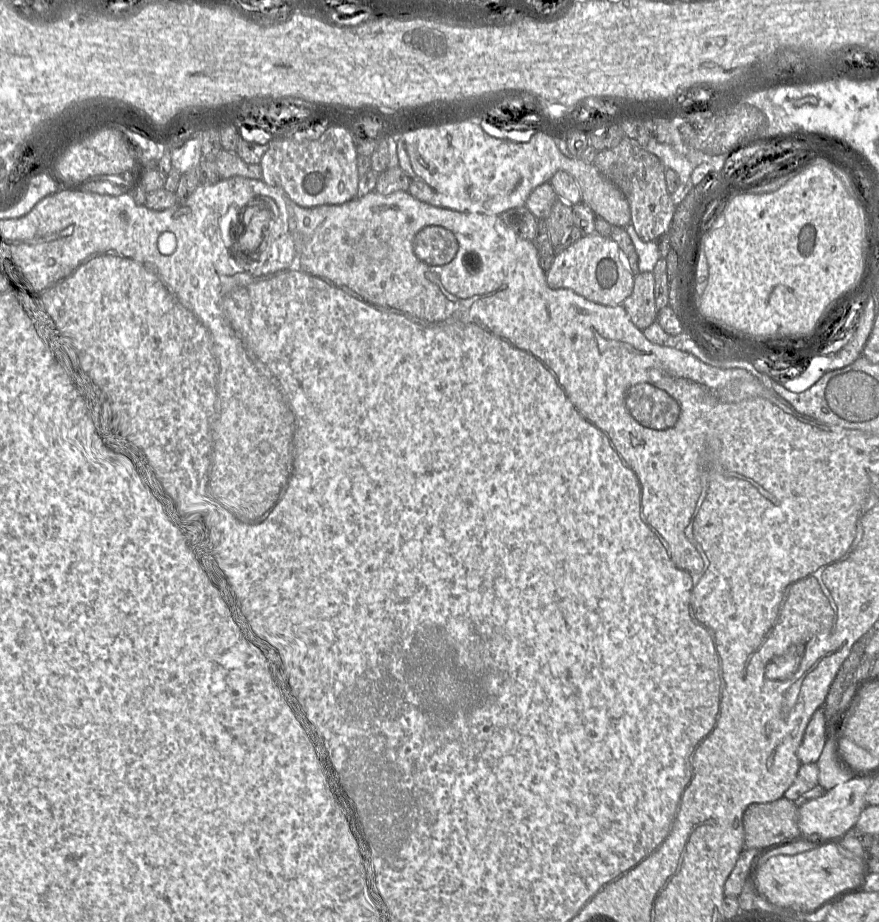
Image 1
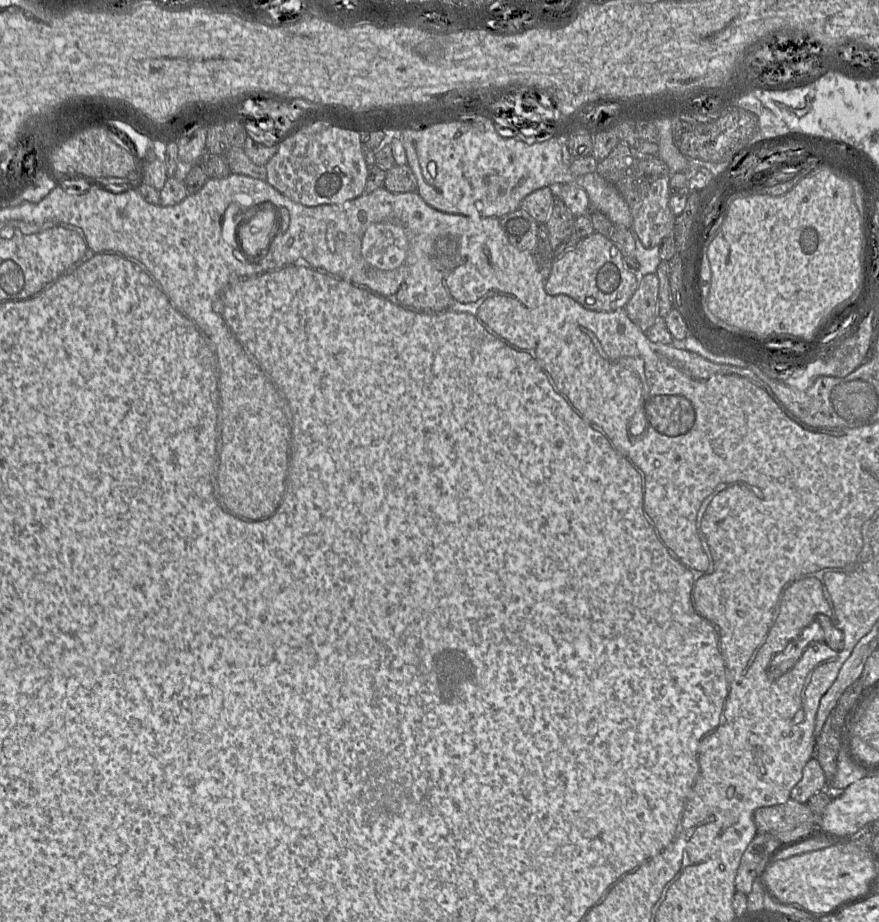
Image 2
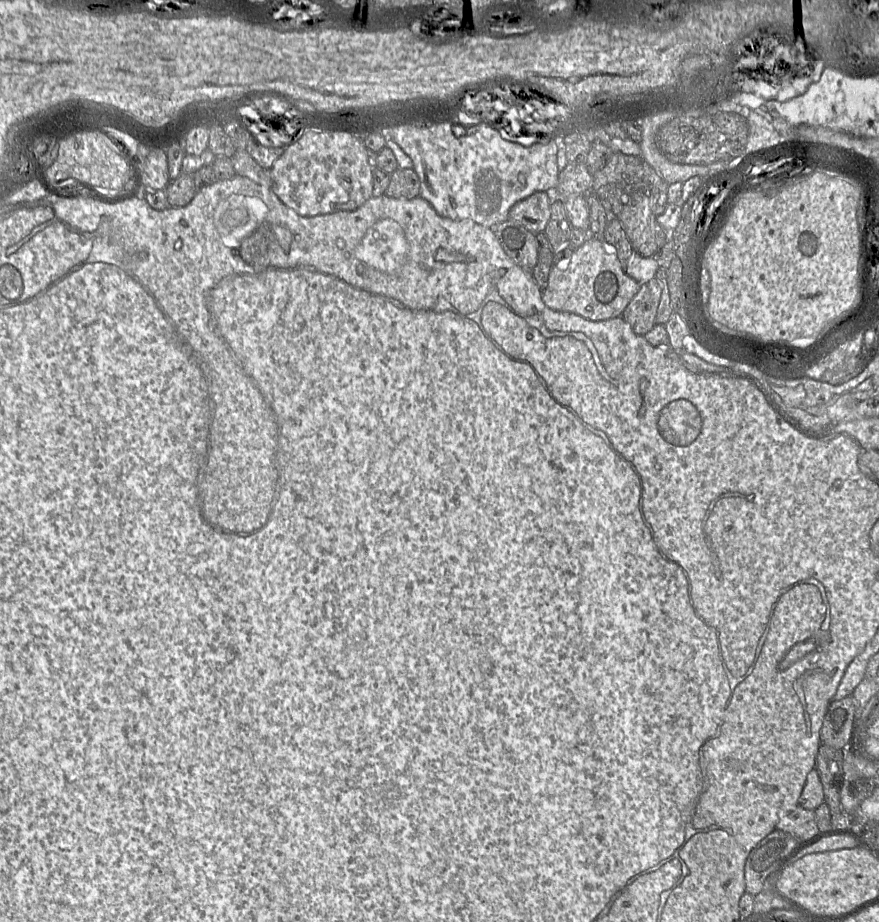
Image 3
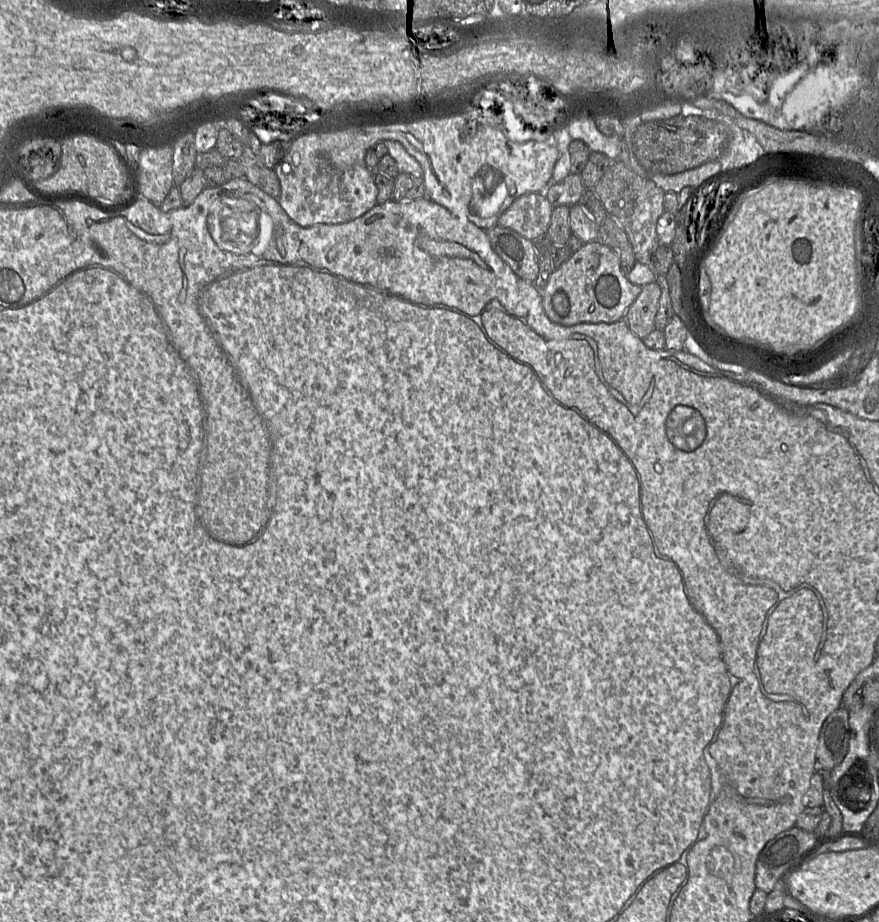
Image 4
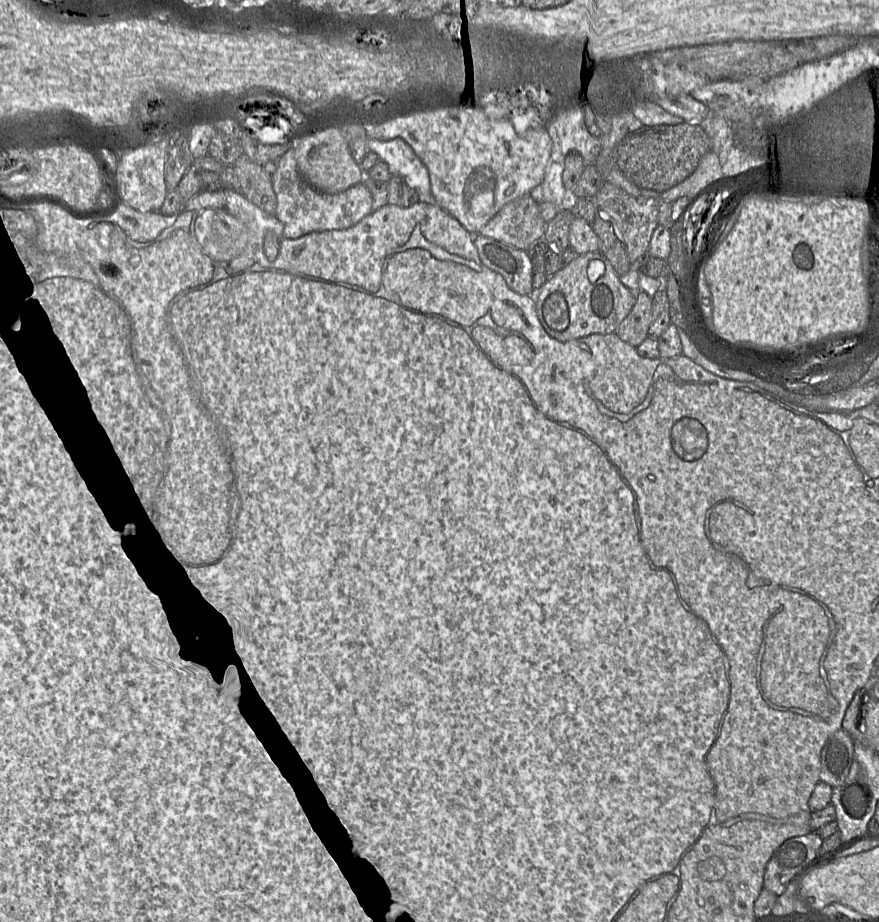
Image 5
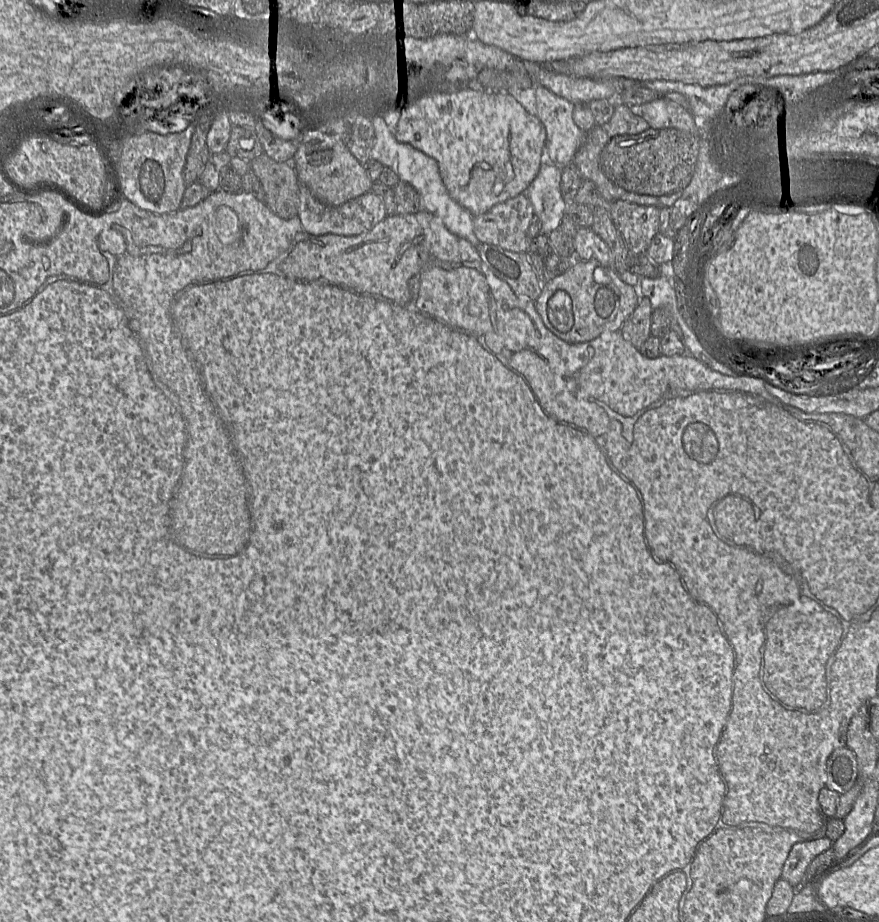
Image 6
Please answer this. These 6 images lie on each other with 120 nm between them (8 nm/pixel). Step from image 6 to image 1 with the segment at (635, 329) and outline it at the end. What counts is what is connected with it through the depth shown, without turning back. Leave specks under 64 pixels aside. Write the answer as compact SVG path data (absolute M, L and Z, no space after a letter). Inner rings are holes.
M653 272L637 274L631 295L622 303L630 320L640 330L644 330L656 321L658 312L655 305L654 288Z

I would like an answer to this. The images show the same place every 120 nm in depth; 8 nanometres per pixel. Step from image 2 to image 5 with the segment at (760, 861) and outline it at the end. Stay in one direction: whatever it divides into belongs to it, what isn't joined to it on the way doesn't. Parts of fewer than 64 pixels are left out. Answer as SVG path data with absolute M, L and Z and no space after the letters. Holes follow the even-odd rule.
M817 831L785 841L767 863L763 888L777 896L782 895L796 875L816 864L822 843Z

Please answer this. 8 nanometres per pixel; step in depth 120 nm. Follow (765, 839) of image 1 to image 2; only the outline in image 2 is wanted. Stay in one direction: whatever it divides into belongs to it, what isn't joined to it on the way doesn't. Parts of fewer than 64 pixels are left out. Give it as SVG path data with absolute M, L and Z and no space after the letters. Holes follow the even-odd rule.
M791 798L779 805L762 807L754 812L758 833L767 833L781 841L791 841L812 832L818 822L807 804Z

